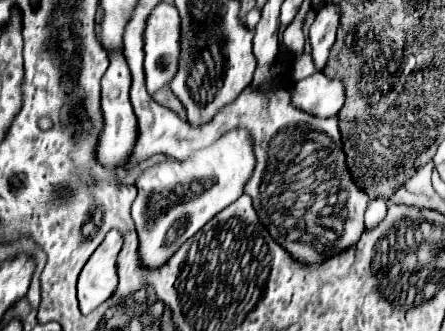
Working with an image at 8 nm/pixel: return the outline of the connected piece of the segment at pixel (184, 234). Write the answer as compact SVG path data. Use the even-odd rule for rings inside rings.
M233 130L223 134L219 142L197 152L193 158L161 162L143 170L135 180L139 194L131 206L131 216L139 234L139 262L145 268L161 268L179 246L243 194L243 186L249 180L253 166L255 154L251 136L245 130ZM175 222L179 222L179 232L169 232Z

